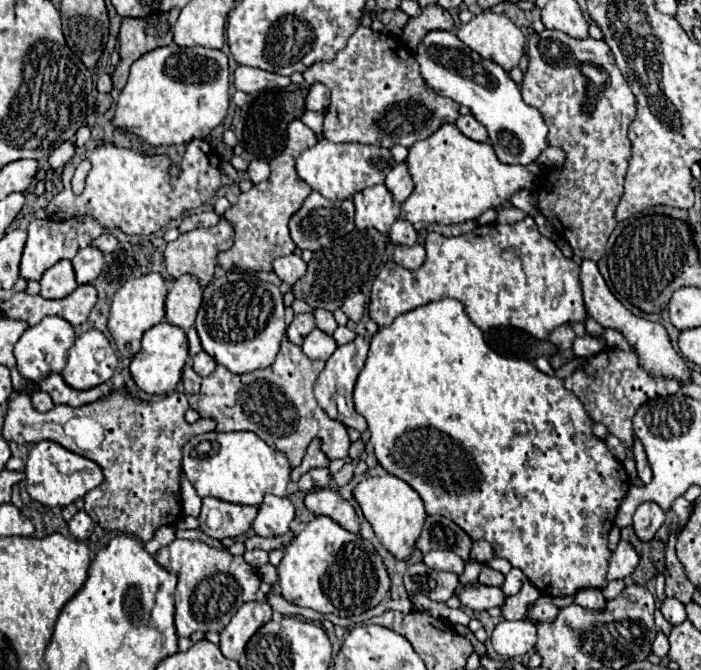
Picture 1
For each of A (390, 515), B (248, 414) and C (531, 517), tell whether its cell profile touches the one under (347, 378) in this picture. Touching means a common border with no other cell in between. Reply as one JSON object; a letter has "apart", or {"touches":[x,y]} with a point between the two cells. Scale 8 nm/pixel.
{"A":"apart","B":{"touches":[319,404]},"C":{"touches":[354,387]}}

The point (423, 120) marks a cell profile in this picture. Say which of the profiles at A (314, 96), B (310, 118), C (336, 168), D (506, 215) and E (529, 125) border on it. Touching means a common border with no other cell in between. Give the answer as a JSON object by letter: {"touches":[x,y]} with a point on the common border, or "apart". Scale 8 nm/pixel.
{"A":{"touches":[328,92]},"B":{"touches":[322,123]},"C":{"touches":[356,142]},"D":"apart","E":{"touches":[431,87]}}

